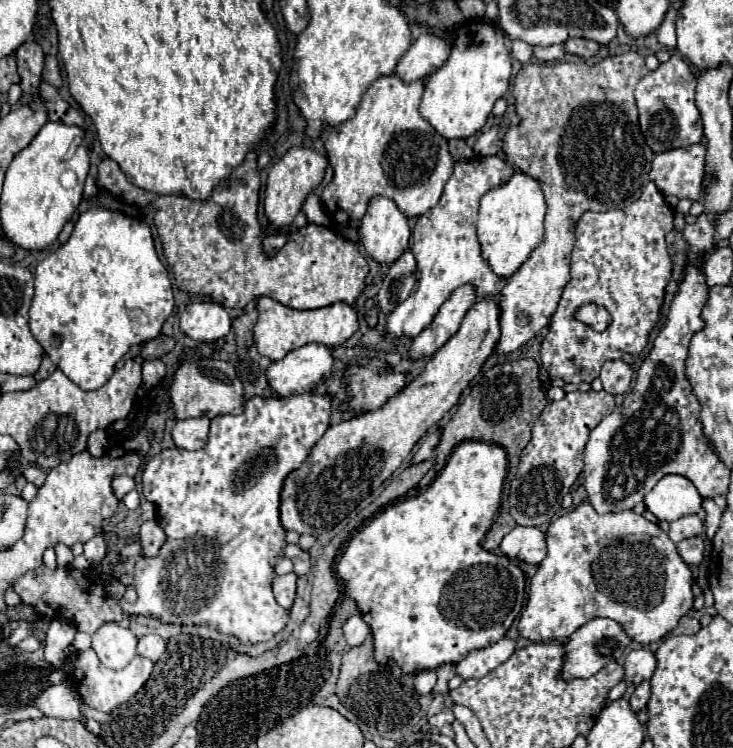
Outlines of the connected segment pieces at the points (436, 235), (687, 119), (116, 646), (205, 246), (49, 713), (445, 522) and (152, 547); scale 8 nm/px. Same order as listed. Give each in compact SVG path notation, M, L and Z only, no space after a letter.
M473 157L469 161L457 161L451 179L447 181L441 199L427 213L417 217L413 227L413 247L417 259L417 283L411 295L397 305L387 317L387 337L415 337L437 315L445 299L463 283L473 283L477 299L495 295L505 287L505 279L497 277L487 261L481 257L481 245L477 239L477 209L479 199L491 187L497 187L511 175L513 167L499 157Z
M677 53L637 83L635 99L639 107L639 125L653 153L695 145L701 141L703 125L695 107L695 85L695 75L691 73L685 59Z
M103 623L91 639L93 651L109 669L123 669L137 655L137 637L121 623Z
M255 151L247 155L233 171L231 179L217 187L207 201L143 191L131 185L111 159L103 159L99 165L97 187L111 191L129 205L153 205L163 253L179 289L207 295L227 309L245 309L251 301L259 301L261 297L271 297L291 309L319 309L337 301L353 305L365 289L365 277L369 273L365 257L355 243L335 235L323 225L307 223L297 231L283 227L279 233L287 237L287 243L273 255L265 253L263 239L271 231L261 227L257 219L259 173Z
M65 681L61 685L55 685L55 687L47 687L33 701L33 707L37 707L39 711L43 711L45 717L53 717L53 719L77 719L83 725L87 723L85 715L81 713L81 707L79 707L79 695L71 687L69 681Z
M481 441L461 443L459 447L455 447L455 451L453 451L451 459L447 461L445 469L437 475L437 479L427 489L419 491L415 497L407 497L407 499L399 499L395 503L389 503L379 513L375 513L349 539L341 559L337 563L337 575L345 581L349 595L355 599L365 623L371 627L371 635L373 635L373 643L375 643L375 659L381 665L383 663L393 663L407 673L419 673L419 671L425 671L425 669L435 669L443 663L459 663L459 659L465 659L469 651L483 649L483 647L489 647L495 641L499 641L507 633L507 629L511 627L515 617L521 613L523 601L525 601L525 573L513 561L509 561L507 557L495 555L495 553L483 549L483 545L481 545L487 529L491 527L493 517L499 513L501 489L503 489L505 475L507 475L507 455L501 447L495 447L493 443L481 443Z
M145 521L141 525L141 543L143 543L143 555L145 557L157 557L159 549L165 545L167 537L165 531L157 525L157 521Z

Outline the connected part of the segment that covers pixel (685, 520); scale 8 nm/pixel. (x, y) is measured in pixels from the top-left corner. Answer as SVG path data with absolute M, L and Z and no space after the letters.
M687 515L687 517L681 517L673 523L669 523L669 539L671 541L683 541L687 537L697 537L703 533L703 523L697 515Z

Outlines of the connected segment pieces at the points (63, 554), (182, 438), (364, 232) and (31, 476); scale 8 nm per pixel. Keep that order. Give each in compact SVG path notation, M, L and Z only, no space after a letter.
M57 543L57 545L55 545L55 553L57 553L57 563L59 563L59 565L71 567L71 563L73 563L73 553L71 553L71 549L69 549L67 545Z
M199 417L199 419L185 419L177 421L173 427L173 441L177 447L187 449L187 451L197 451L207 443L209 435L209 419Z
M375 197L369 201L359 235L373 261L391 265L409 247L411 229L407 217L391 199Z
M29 467L29 469L25 469L23 475L25 475L25 479L29 483L33 483L37 487L41 487L45 483L45 477L47 477L47 473L43 469L39 469L39 467Z

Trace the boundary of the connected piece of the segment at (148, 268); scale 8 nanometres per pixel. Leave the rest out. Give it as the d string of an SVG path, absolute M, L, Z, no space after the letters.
M91 207L77 217L67 243L37 265L29 327L51 361L75 385L83 391L97 391L109 381L117 363L133 345L141 345L161 333L167 317L173 313L173 305L171 279L155 253L149 225L139 217Z

